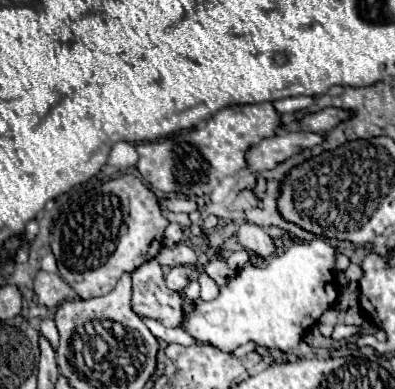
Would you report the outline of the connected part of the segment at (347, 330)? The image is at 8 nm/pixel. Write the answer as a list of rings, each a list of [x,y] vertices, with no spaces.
[[[338,323],[334,328],[331,338],[334,340],[348,339],[353,335],[358,334],[359,331],[360,328],[358,326],[349,326]]]

